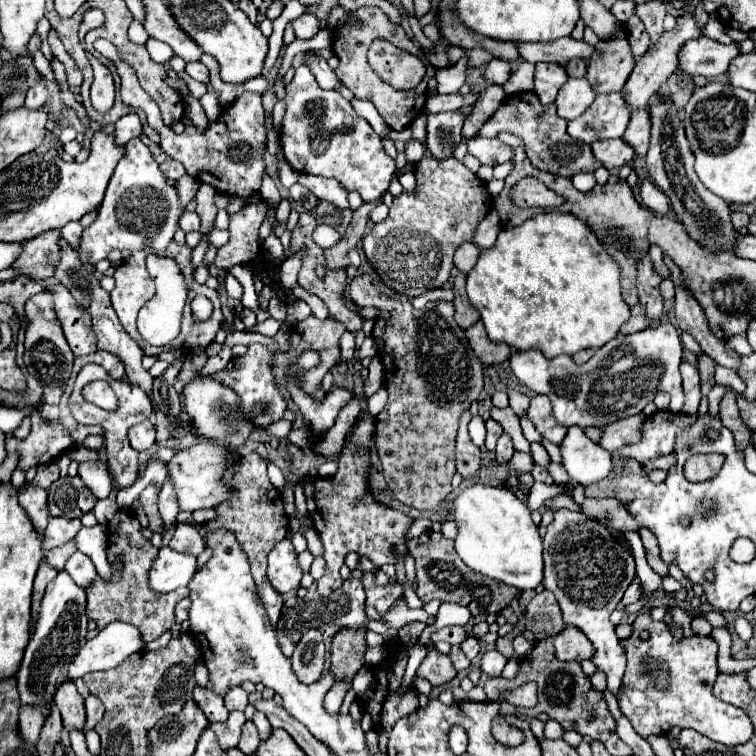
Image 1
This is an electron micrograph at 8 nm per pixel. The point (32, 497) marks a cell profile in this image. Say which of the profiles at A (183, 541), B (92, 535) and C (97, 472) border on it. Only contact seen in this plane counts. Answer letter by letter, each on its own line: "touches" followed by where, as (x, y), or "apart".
A: apart
B: apart
C: apart

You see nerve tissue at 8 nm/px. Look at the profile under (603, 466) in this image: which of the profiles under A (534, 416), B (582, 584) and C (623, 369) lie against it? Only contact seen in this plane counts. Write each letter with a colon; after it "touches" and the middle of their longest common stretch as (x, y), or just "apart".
A: touches (564, 436)
B: apart
C: touches (576, 426)

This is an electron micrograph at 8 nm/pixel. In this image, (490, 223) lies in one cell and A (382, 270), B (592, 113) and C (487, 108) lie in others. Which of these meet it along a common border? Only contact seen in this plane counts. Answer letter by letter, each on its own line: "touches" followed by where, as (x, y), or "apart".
A: touches (481, 222)
B: apart
C: apart

